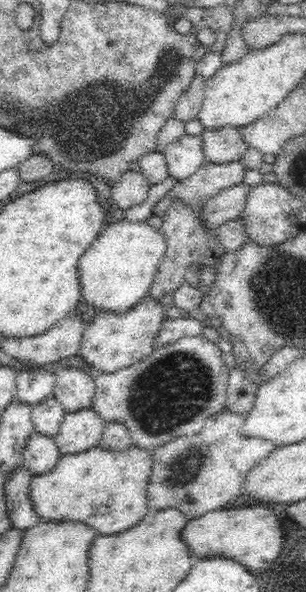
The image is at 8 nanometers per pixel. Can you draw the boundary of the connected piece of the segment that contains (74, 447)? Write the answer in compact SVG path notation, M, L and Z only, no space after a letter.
M84 409L64 415L60 431L52 440L61 456L83 453L99 445L104 427L103 421L91 409Z

